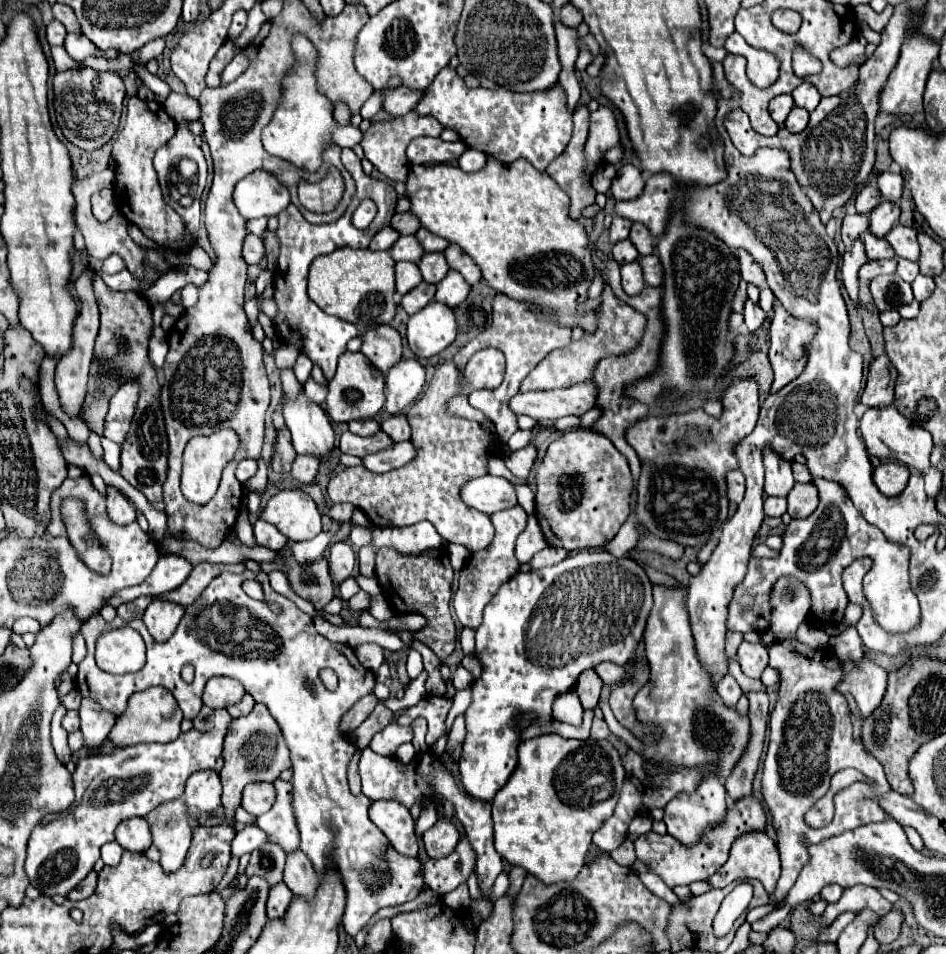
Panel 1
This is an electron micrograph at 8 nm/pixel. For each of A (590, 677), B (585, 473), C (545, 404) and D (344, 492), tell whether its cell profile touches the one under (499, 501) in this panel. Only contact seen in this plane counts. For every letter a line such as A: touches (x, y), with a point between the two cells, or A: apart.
A: apart
B: apart
C: apart
D: touches (465, 502)

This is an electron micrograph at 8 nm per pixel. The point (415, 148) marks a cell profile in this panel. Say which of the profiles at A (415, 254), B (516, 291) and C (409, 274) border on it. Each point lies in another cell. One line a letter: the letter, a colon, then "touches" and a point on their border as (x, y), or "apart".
A: apart
B: touches (430, 163)
C: apart

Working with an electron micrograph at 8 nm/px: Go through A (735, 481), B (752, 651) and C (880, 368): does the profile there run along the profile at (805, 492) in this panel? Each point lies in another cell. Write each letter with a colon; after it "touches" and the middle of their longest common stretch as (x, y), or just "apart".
A: apart
B: apart
C: apart

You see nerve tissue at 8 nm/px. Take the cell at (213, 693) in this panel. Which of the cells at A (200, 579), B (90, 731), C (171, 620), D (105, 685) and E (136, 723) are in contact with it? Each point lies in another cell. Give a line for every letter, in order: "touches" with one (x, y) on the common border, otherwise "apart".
A: apart
B: apart
C: apart
D: touches (224, 676)
E: apart

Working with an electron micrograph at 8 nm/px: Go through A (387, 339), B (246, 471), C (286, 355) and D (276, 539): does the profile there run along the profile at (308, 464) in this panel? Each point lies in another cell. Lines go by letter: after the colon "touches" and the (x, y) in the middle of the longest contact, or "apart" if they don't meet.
A: apart
B: apart
C: apart
D: apart

